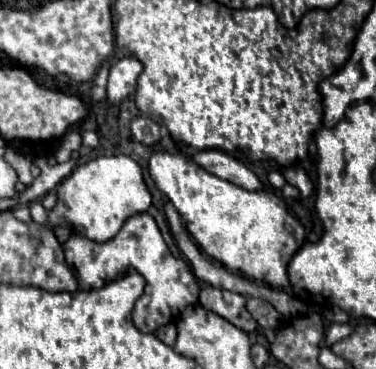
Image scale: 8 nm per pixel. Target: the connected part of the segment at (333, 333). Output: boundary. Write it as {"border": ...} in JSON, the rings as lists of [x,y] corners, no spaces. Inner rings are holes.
{"border":[[[333,323],[331,327],[329,327],[329,331],[327,331],[327,335],[325,335],[325,343],[327,343],[327,347],[331,347],[333,343],[337,343],[339,339],[343,339],[343,337],[347,337],[349,333],[353,331],[353,327],[351,325],[339,325],[339,323]]]}

